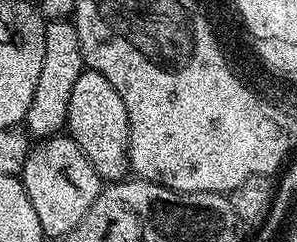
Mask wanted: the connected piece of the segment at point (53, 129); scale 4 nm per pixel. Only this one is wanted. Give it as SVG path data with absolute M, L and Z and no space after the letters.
M68 19L51 20L44 29L42 74L38 77L38 86L34 88L34 101L30 101L26 120L27 134L33 140L48 139L52 135L61 134L67 128L70 93L85 69L75 22Z

